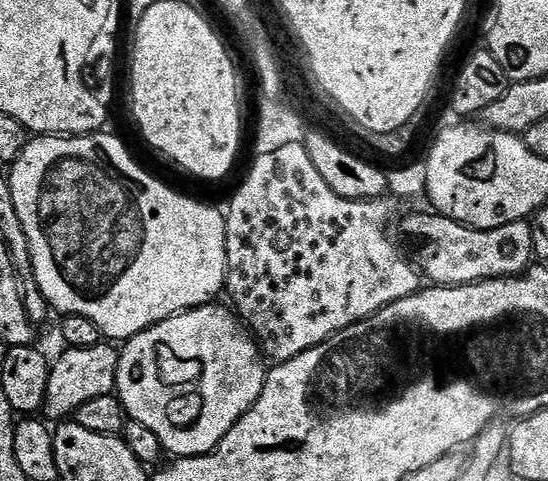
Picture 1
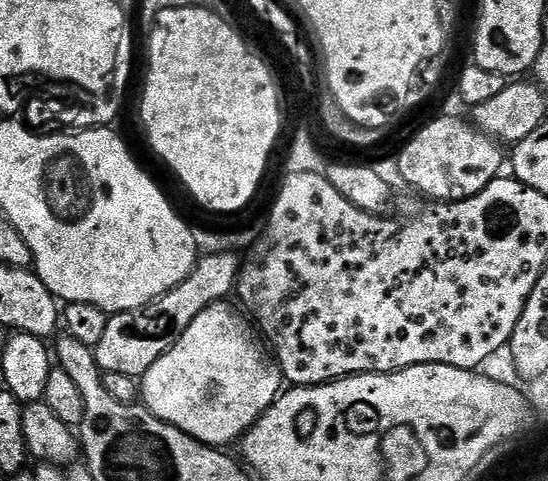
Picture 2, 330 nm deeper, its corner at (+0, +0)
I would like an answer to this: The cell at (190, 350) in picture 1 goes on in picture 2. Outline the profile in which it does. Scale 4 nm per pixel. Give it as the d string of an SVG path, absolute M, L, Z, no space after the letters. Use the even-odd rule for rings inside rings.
M227 301L211 304L186 328L182 338L141 377L143 405L158 419L212 447L224 448L246 433L273 404L284 386L283 372L253 323Z

